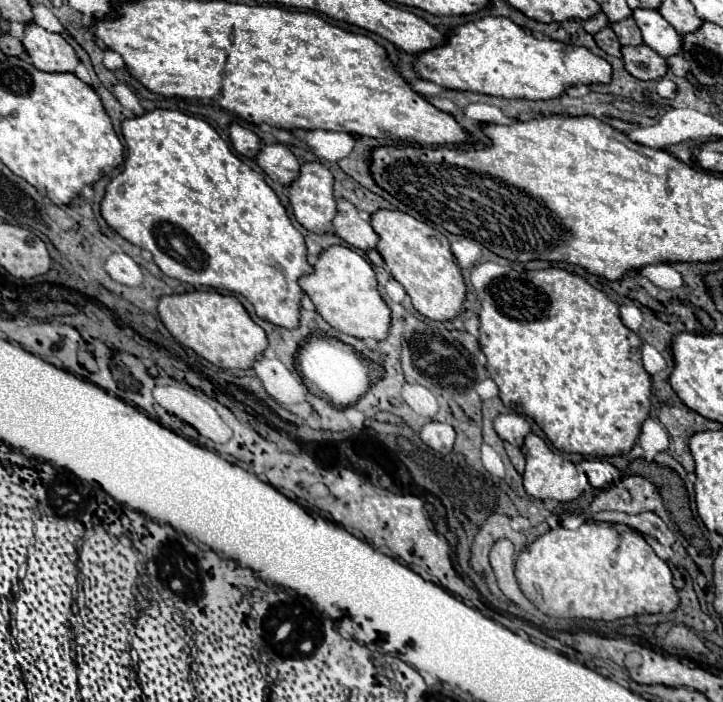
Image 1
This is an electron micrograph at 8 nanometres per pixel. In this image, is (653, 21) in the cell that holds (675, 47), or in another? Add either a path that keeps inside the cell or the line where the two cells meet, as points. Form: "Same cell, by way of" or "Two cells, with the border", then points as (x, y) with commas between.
Same cell, by way of (657, 42)

